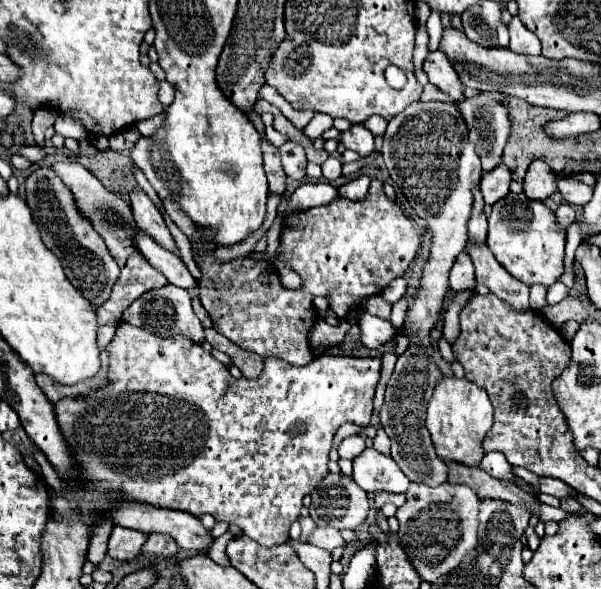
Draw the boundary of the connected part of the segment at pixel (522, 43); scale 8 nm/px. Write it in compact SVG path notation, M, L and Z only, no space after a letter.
M513 17L511 25L509 25L509 35L511 35L509 47L515 53L523 53L523 55L539 55L541 53L541 43L539 43L537 35L531 33L527 27L523 27L519 17Z

